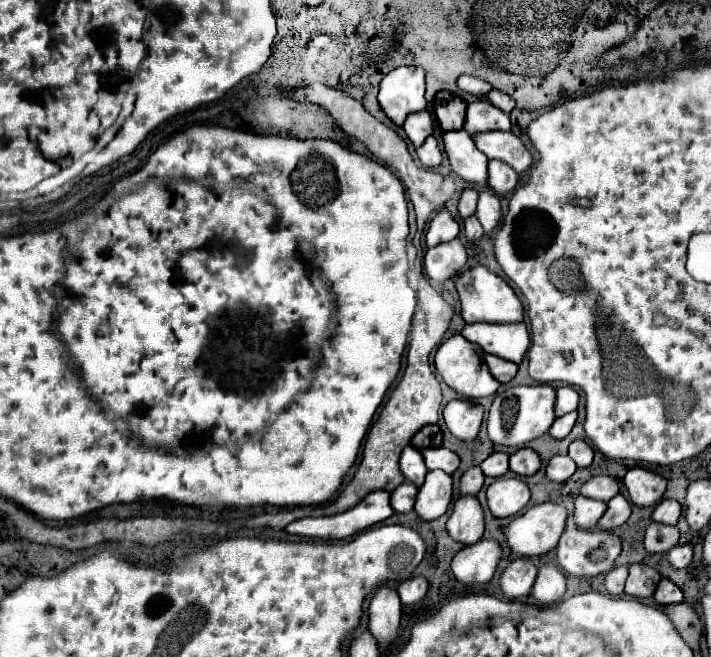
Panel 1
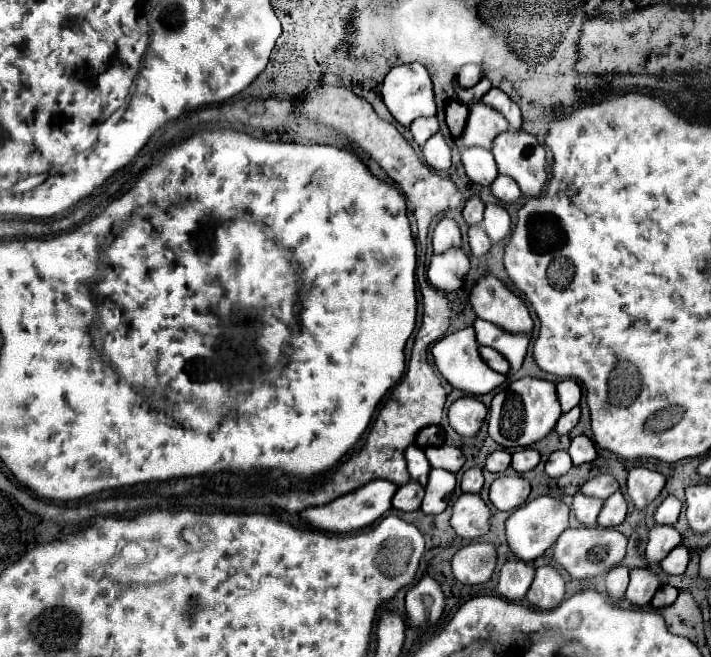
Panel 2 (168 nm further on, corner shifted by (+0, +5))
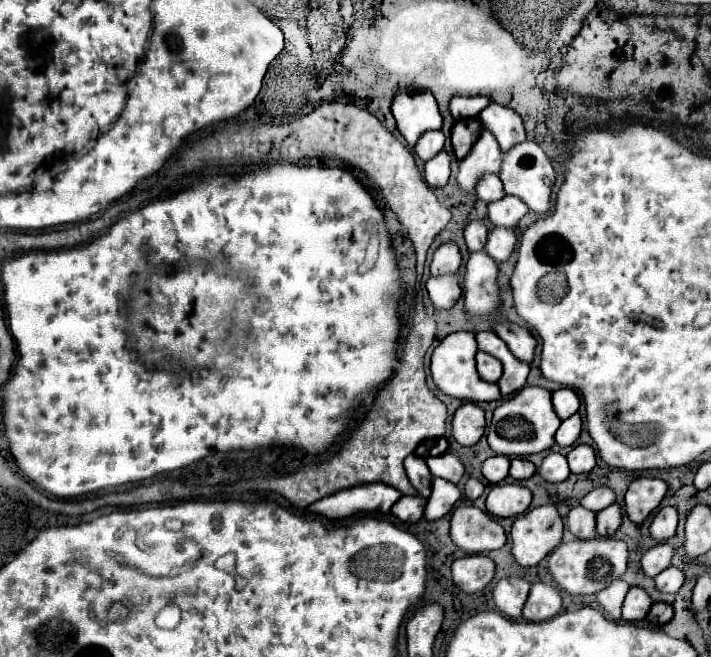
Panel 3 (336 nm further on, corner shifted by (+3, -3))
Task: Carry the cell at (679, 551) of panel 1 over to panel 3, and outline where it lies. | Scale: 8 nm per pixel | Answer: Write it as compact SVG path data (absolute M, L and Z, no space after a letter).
M668 567L664 569L660 575L654 577L656 581L656 589L662 593L678 593L678 589L684 583L684 573L676 567Z

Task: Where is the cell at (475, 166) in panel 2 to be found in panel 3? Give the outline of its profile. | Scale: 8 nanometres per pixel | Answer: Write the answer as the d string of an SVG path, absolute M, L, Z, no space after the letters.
M484 175L482 181L478 183L476 187L476 195L484 201L484 203L492 203L492 201L498 201L502 199L504 189L502 189L502 181L498 175Z

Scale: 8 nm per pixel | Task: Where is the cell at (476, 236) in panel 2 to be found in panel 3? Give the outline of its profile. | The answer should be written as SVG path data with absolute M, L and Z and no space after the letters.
M484 251L472 253L464 275L464 307L468 315L492 315L500 307L498 265Z

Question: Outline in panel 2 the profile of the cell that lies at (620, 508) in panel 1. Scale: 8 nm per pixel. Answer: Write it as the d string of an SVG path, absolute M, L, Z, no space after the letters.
M615 491L609 499L605 499L605 505L599 513L599 525L601 527L617 527L623 523L627 515L627 503L621 491Z

